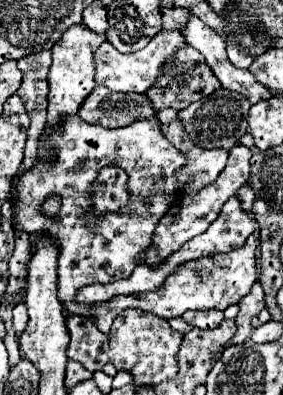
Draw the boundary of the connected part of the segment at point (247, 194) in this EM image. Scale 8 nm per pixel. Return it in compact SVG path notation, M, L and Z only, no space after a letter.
M243 185L243 187L237 191L237 197L239 197L239 201L241 201L241 207L243 207L245 211L249 211L251 205L253 205L253 201L255 201L255 191L253 191L249 185Z

